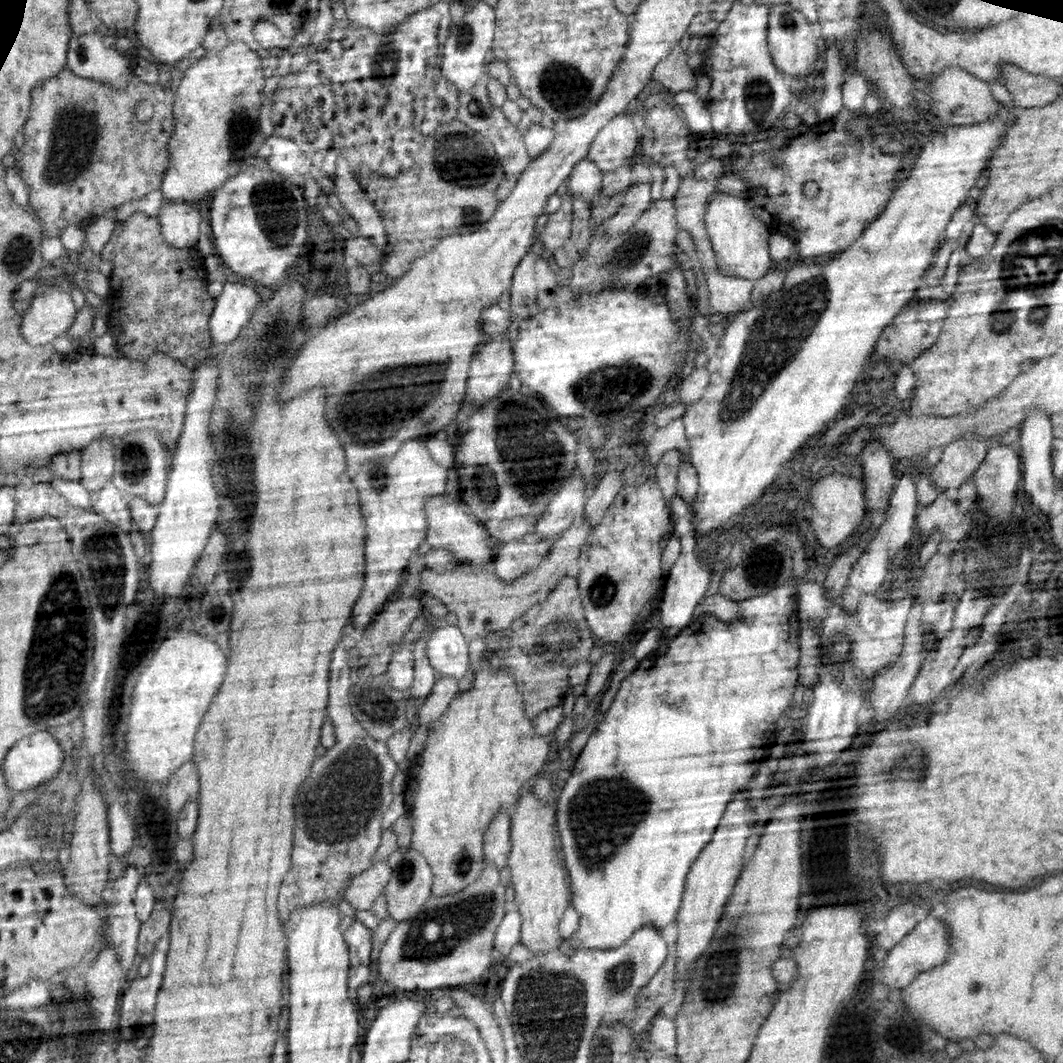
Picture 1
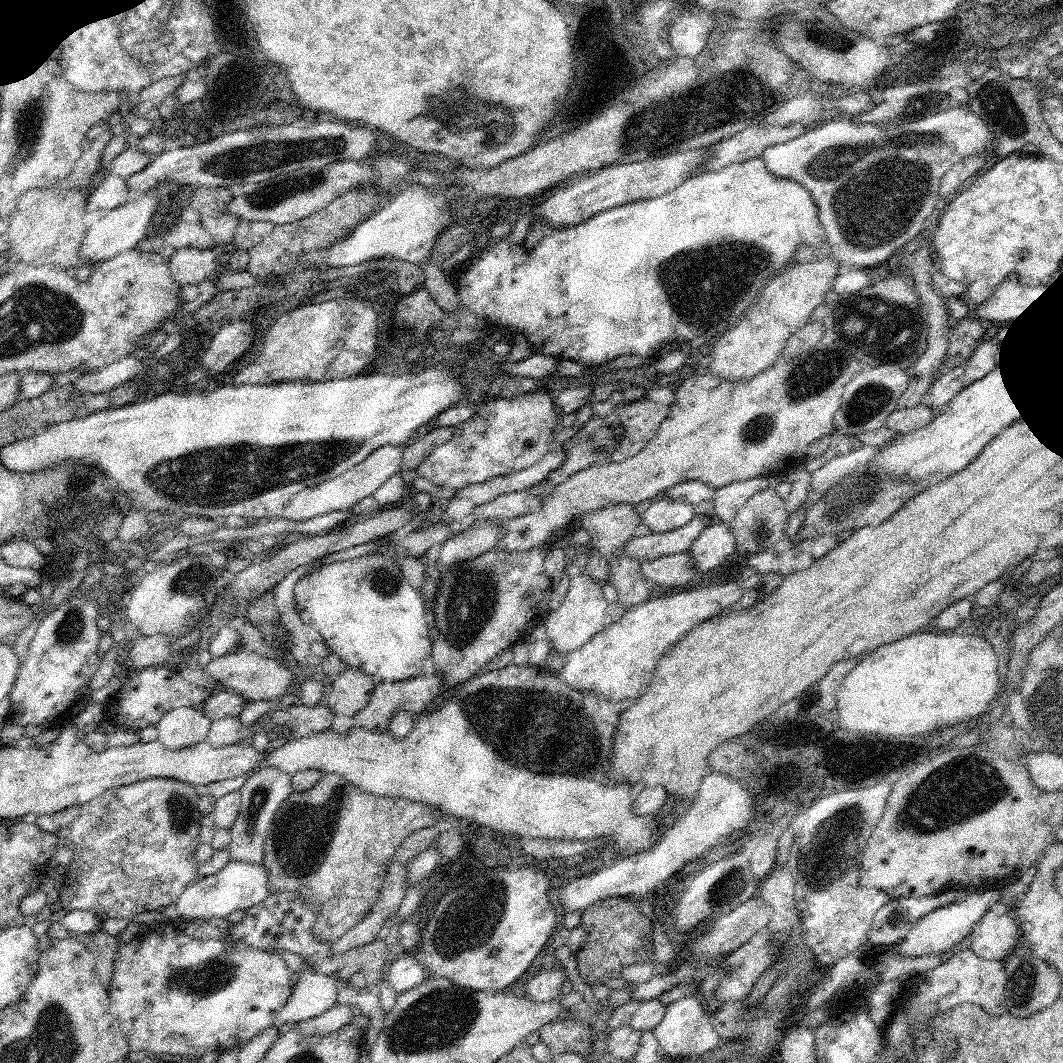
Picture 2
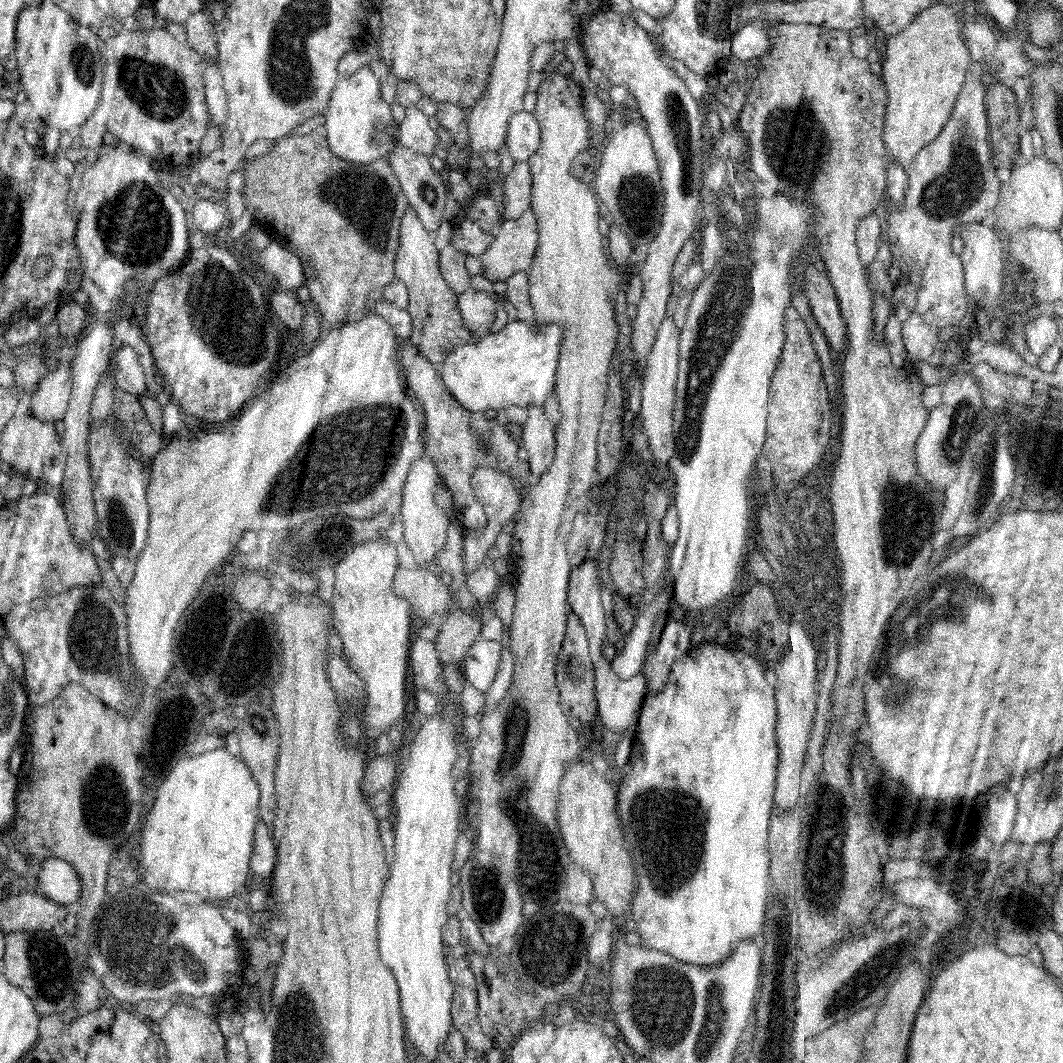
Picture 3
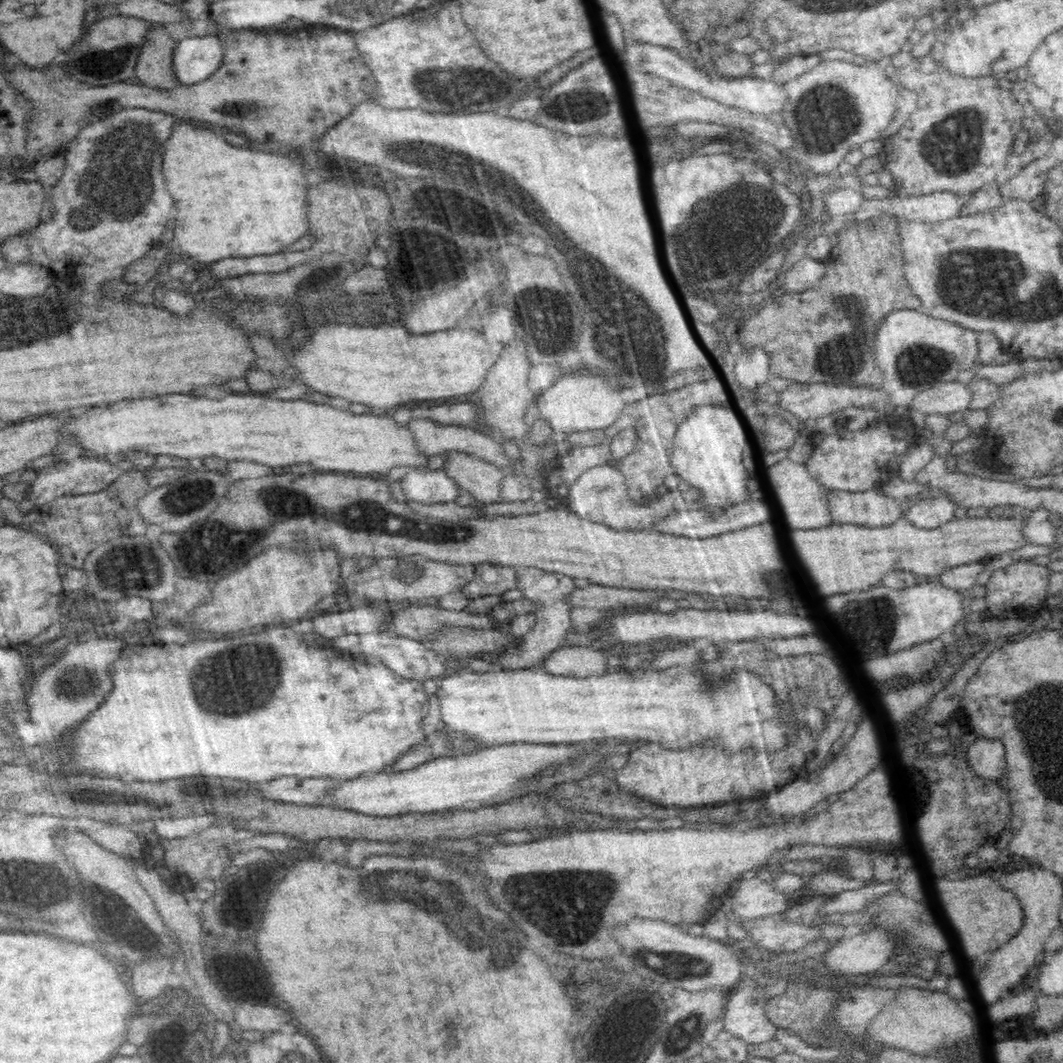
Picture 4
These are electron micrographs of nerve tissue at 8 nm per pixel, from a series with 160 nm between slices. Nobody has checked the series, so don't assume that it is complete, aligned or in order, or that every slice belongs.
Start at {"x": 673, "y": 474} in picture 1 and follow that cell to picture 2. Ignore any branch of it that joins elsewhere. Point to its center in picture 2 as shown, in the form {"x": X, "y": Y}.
{"x": 412, "y": 455}

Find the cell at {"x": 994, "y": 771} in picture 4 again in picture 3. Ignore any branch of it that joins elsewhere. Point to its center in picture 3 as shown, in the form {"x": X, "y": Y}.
{"x": 751, "y": 43}

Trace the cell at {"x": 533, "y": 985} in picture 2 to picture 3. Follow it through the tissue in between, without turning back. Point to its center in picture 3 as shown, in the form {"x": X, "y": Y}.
{"x": 129, "y": 375}

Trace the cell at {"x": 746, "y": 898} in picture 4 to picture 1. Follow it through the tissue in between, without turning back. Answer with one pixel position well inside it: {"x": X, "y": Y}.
{"x": 961, "y": 460}

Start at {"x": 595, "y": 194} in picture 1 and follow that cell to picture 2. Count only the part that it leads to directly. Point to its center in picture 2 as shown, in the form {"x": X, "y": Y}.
{"x": 228, "y": 730}

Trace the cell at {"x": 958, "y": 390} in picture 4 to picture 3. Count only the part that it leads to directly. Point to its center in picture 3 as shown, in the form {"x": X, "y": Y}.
{"x": 416, "y": 131}

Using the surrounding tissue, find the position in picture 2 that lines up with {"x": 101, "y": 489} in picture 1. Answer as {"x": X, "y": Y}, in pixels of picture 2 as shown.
{"x": 785, "y": 882}

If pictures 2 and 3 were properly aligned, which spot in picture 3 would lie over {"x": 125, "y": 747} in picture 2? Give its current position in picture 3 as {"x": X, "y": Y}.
{"x": 532, "y": 84}

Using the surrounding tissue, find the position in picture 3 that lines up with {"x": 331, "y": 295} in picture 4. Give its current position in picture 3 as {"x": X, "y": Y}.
{"x": 292, "y": 746}

